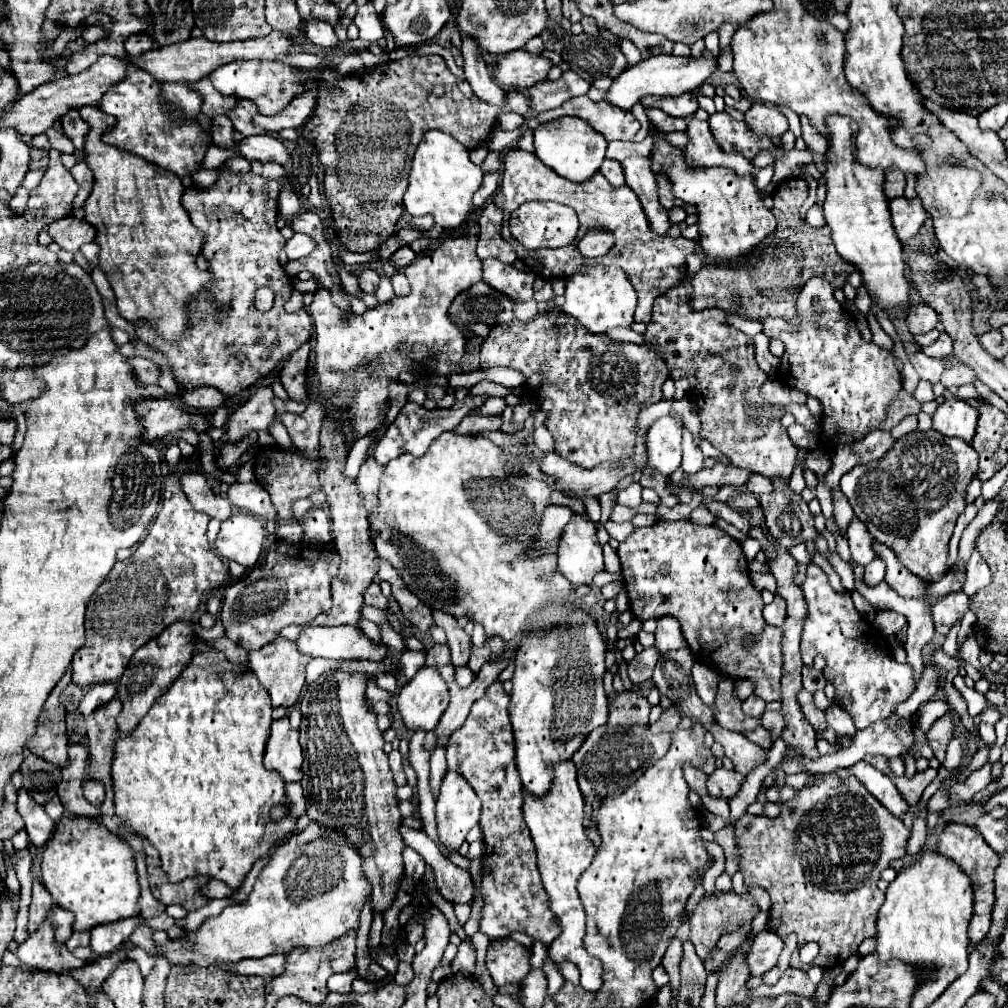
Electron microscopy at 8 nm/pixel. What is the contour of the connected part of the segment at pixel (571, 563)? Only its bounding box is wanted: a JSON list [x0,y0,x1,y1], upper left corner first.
[558,514,604,584]

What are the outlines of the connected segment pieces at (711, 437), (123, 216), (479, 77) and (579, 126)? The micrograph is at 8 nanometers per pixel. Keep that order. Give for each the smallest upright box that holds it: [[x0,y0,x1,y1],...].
[[644,282,796,482],[78,106,212,344],[460,36,506,104],[534,116,606,182]]

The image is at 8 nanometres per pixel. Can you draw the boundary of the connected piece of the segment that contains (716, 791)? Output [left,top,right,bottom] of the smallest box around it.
[708,768,742,798]

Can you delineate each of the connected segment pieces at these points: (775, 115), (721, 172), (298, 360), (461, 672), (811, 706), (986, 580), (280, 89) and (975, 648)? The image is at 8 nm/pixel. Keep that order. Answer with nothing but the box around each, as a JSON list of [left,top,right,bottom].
[[744,102,788,138],[652,128,776,266],[278,346,310,402],[455,666,474,687],[798,690,828,732],[962,548,990,598],[210,60,306,116],[961,635,982,669]]

